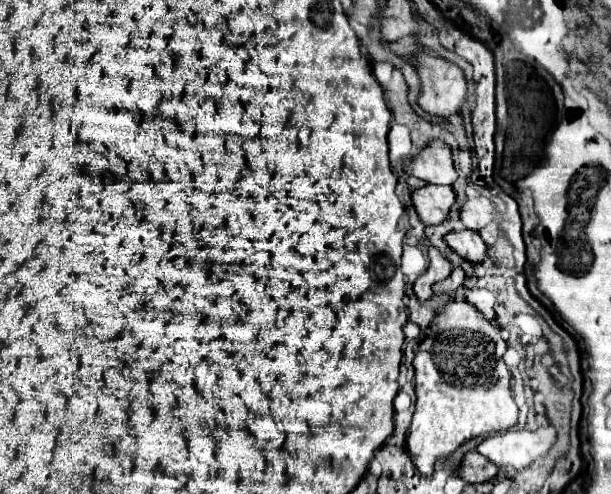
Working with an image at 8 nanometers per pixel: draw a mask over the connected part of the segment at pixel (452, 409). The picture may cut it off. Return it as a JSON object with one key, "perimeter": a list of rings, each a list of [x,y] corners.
{"perimeter":[[[453,301],[445,313],[435,311],[433,323],[413,357],[417,405],[407,433],[407,449],[415,467],[427,477],[437,461],[473,435],[505,431],[517,423],[517,405],[509,385],[511,373],[503,361],[507,343],[467,301]]]}

